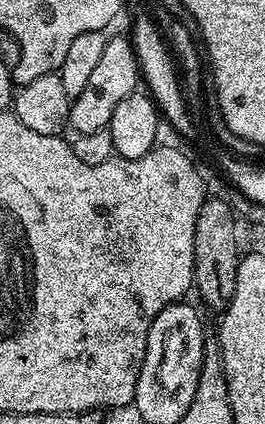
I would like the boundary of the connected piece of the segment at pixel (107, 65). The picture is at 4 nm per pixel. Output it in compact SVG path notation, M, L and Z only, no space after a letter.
M113 33L102 52L102 57L98 60L98 65L92 69L86 88L82 88L82 92L78 92L78 96L71 99L69 127L76 134L89 134L108 129L110 116L114 116L114 108L118 108L119 102L126 100L126 96L137 93L141 82L139 61L131 37L123 38L122 35Z

